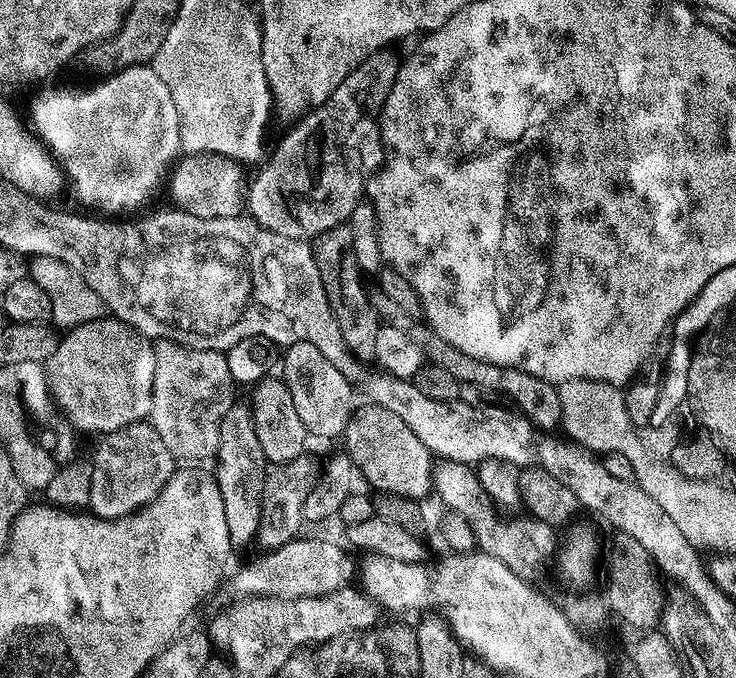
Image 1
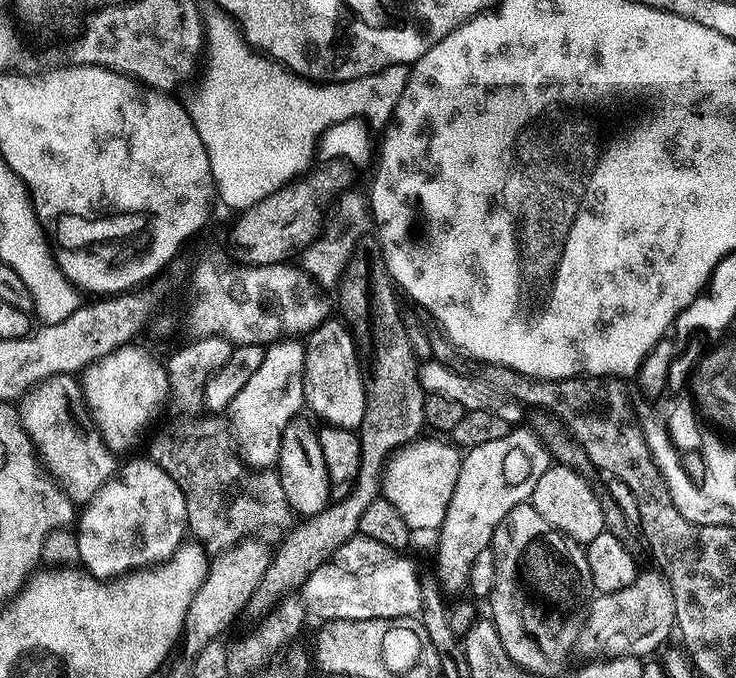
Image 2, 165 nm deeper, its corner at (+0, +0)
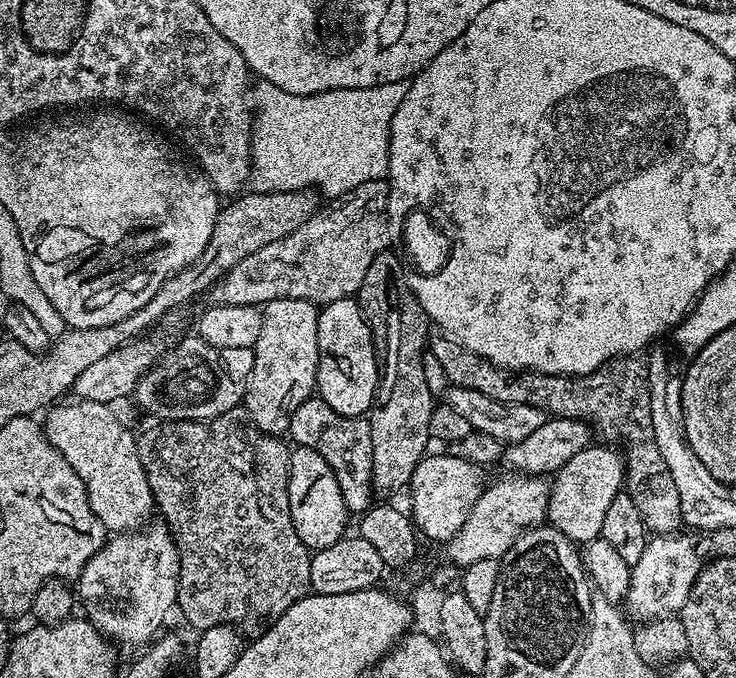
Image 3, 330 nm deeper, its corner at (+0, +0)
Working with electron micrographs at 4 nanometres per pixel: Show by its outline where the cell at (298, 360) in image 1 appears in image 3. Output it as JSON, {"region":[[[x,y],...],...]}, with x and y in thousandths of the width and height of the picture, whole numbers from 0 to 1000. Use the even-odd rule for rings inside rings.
{"region":[[[470,437],[451,444],[433,456],[432,469],[432,546],[429,547],[429,578],[448,605],[459,605],[466,614],[495,614],[505,606],[511,584],[511,568],[516,565],[516,540],[505,488],[489,456],[488,441]]]}

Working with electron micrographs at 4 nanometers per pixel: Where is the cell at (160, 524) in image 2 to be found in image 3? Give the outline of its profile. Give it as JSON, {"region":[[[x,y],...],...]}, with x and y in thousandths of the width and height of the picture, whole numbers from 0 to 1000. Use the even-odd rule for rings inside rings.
{"region":[[[207,770],[194,782],[170,785],[143,795],[140,805],[117,829],[106,853],[106,879],[120,889],[118,913],[125,916],[143,941],[154,951],[170,950],[174,956],[194,957],[213,942],[217,925],[228,909],[228,901],[239,897],[239,872],[245,851],[245,813],[227,771]]]}

